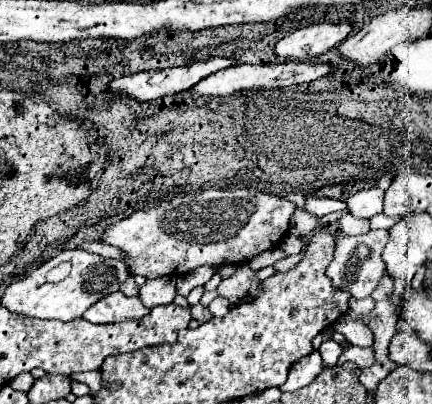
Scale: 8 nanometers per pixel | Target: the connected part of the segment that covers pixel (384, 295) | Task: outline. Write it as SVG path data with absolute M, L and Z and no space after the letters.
M383 275L381 281L377 283L377 291L371 293L371 297L375 299L375 309L371 311L367 323L369 323L369 329L373 331L375 335L375 341L373 341L373 351L375 351L375 361L385 365L389 363L389 357L387 357L387 347L389 347L389 341L391 337L395 335L395 323L399 317L391 317L393 313L397 313L397 307L393 305L391 301L391 293L395 291L393 287L393 279L391 275Z

